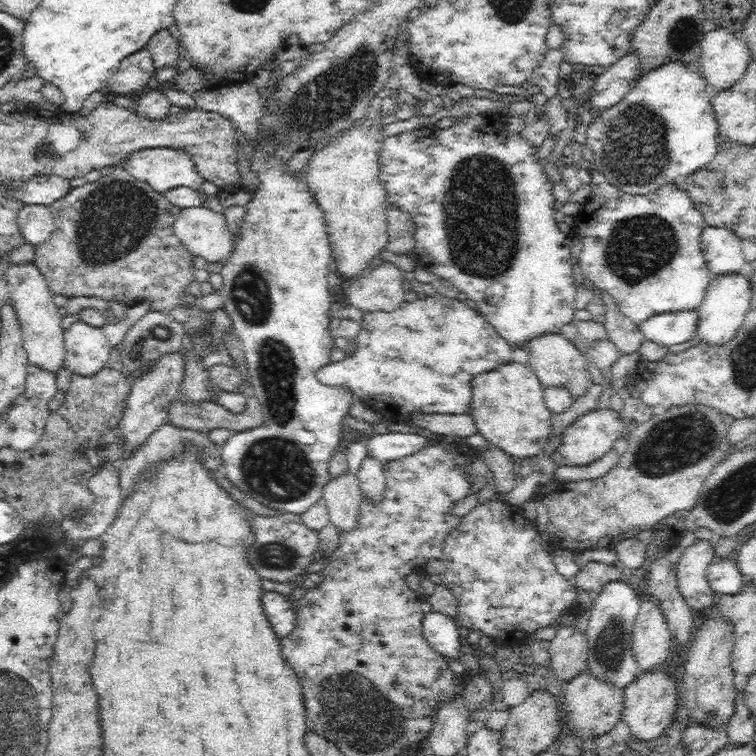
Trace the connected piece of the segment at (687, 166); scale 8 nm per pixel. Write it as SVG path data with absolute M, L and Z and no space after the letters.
M671 59L670 61L658 65L651 71L647 71L646 74L637 77L634 85L620 102L617 102L614 106L609 106L604 110L601 110L600 116L595 117L594 122L587 126L585 132L585 135L587 136L586 146L592 150L594 158L594 162L590 168L601 172L606 179L608 179L608 182L614 184L614 186L617 186L618 189L626 193L648 194L650 191L656 190L663 184L674 183L674 179L678 178L678 176L688 176L691 172L706 166L709 162L712 162L715 154L718 154L720 141L718 138L717 118L716 115L714 115L714 107L711 102L712 95L713 93L711 92L709 83L706 82L702 72L698 70L698 64L688 65L684 64L682 60Z

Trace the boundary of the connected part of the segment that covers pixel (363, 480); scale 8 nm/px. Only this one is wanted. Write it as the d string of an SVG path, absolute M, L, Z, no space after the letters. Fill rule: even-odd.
M365 453L365 457L361 460L355 475L359 480L363 497L368 497L376 502L384 497L386 487L382 462Z

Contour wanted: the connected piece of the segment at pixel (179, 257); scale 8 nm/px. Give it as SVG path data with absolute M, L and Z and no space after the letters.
M117 165L105 171L95 182L70 188L70 192L53 202L49 209L55 219L55 230L48 241L36 246L34 263L42 271L53 296L96 296L127 306L147 302L150 311L166 314L184 304L184 294L189 292L190 284L195 281L194 256L174 235L173 227L180 215L180 208L170 202L165 193L130 176L122 165Z

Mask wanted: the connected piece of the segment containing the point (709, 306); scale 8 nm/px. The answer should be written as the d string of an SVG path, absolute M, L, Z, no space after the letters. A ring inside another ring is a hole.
M742 272L717 274L711 279L705 298L697 308L698 326L695 339L712 344L727 343L736 334L750 310L752 296L753 285Z

